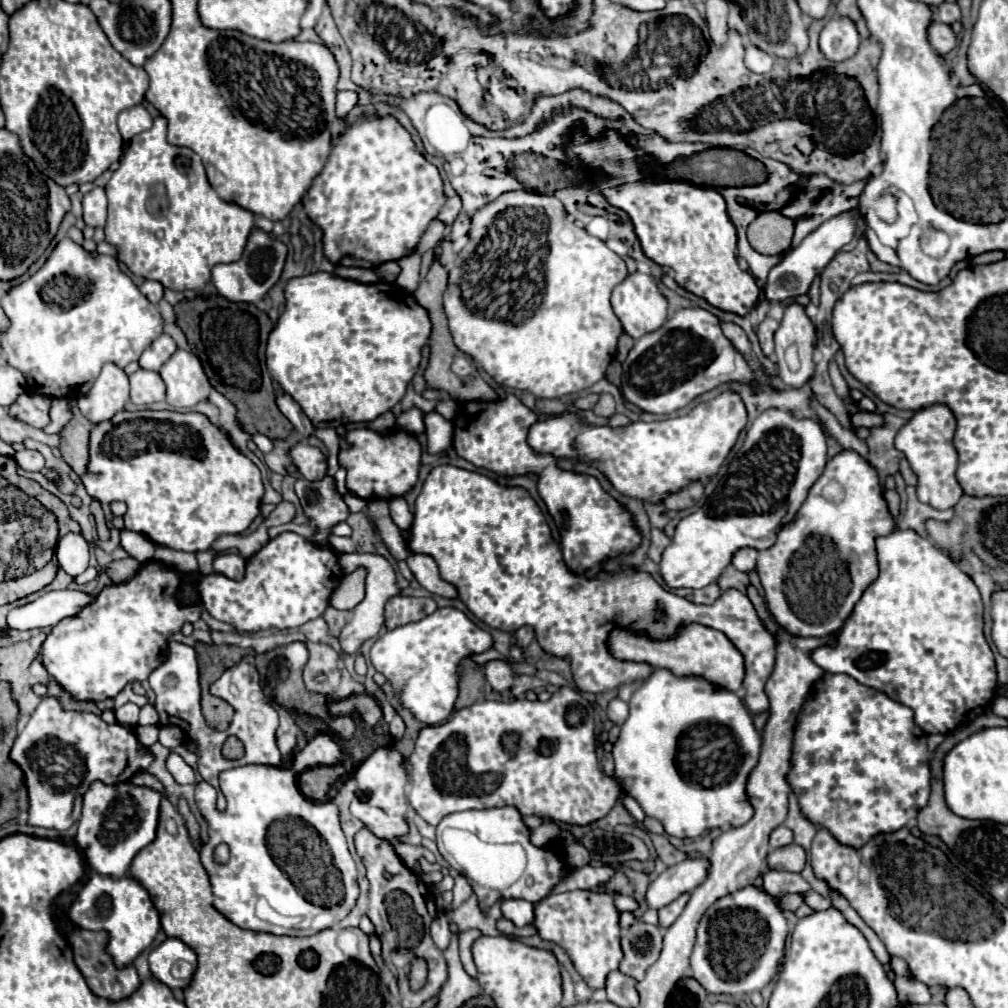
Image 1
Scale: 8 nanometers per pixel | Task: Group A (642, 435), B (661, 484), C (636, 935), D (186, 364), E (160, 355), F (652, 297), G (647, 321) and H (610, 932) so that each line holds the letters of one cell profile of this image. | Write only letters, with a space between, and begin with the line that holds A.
A B
C
D
E
F G
H

